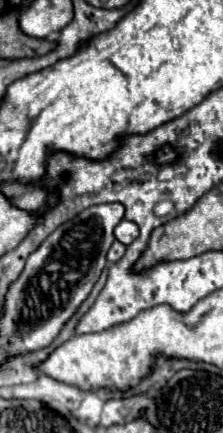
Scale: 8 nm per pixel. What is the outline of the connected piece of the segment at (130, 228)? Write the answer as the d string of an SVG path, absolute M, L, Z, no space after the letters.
M122 219L122 221L118 223L118 227L114 229L114 235L116 235L116 239L118 239L120 243L130 245L130 243L138 237L138 227L136 227L136 223L132 223L132 221L128 221L128 219Z

